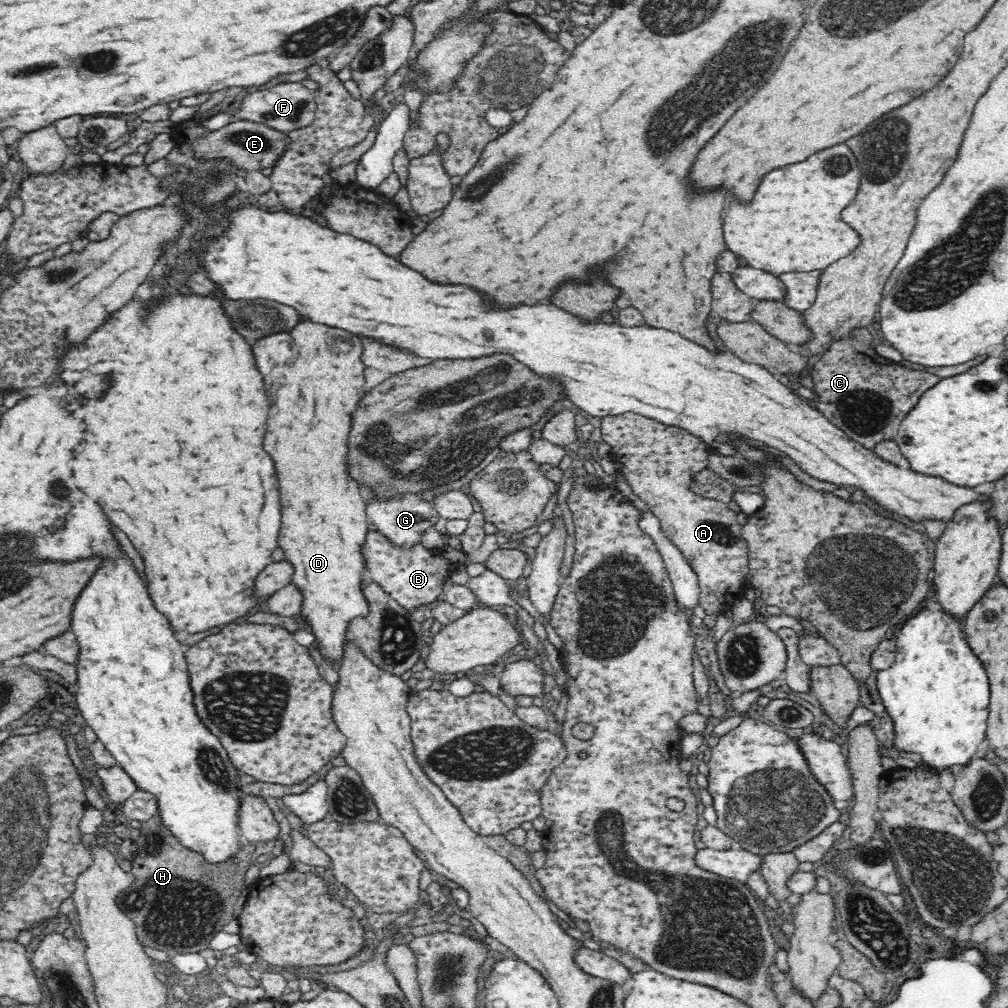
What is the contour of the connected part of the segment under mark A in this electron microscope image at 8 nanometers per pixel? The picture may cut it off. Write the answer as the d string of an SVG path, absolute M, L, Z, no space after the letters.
M624 414L622 418L600 417L600 434L604 445L611 448L610 458L617 464L617 470L629 484L632 492L640 497L648 508L660 518L663 532L674 545L684 551L686 561L692 565L699 582L699 602L706 613L718 615L730 610L735 599L743 598L744 584L748 574L749 560L747 542L742 537L742 526L738 524L736 512L730 511L725 503L702 496L692 489L694 476L707 468L710 453L709 443L687 430L675 426L662 426L650 418L638 418L636 414Z

